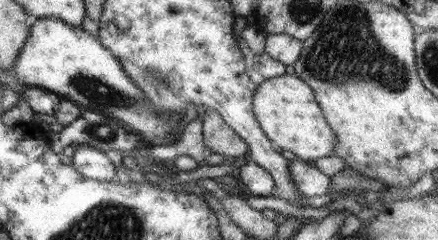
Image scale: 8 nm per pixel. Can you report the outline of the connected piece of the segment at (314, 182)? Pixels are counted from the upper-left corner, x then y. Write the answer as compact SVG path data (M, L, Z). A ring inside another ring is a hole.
M294 158L290 161L290 178L295 187L309 197L325 195L331 185L331 177L324 175L313 162Z

